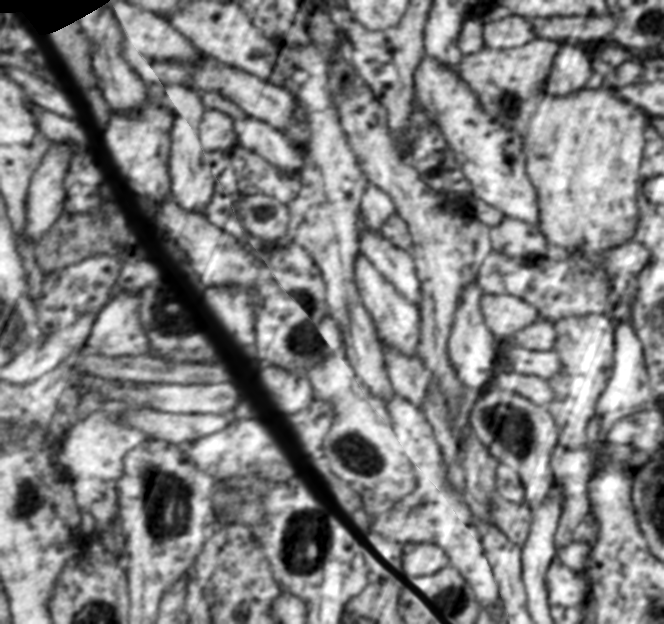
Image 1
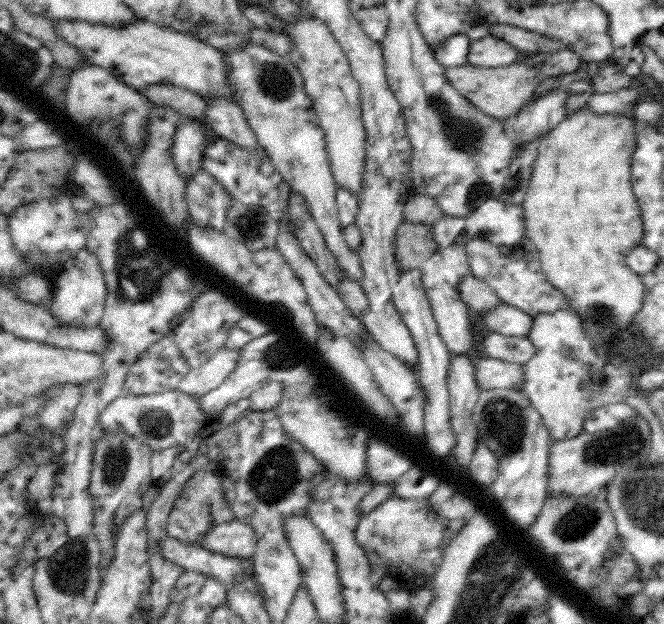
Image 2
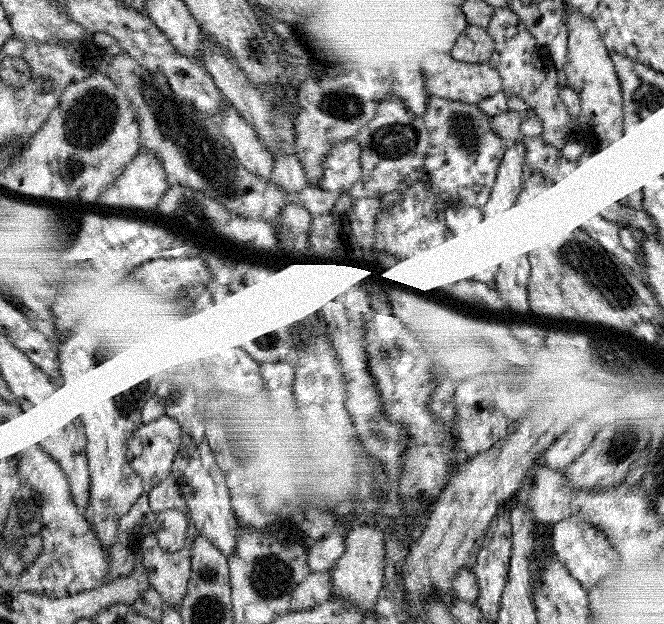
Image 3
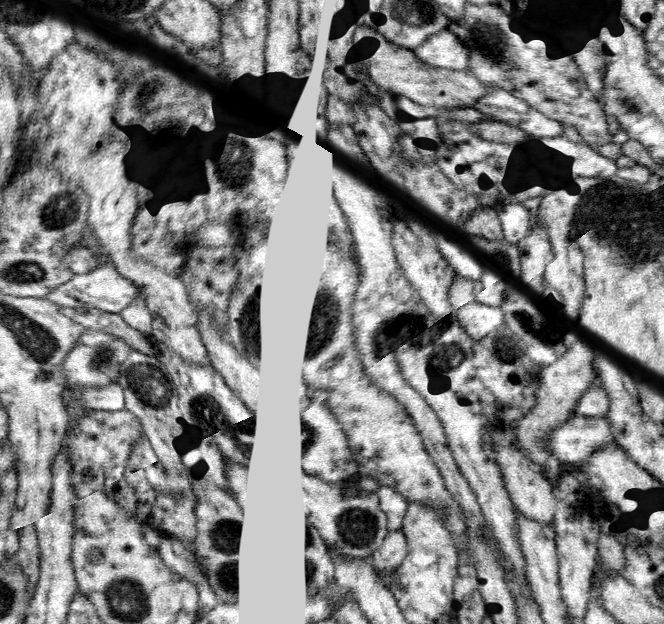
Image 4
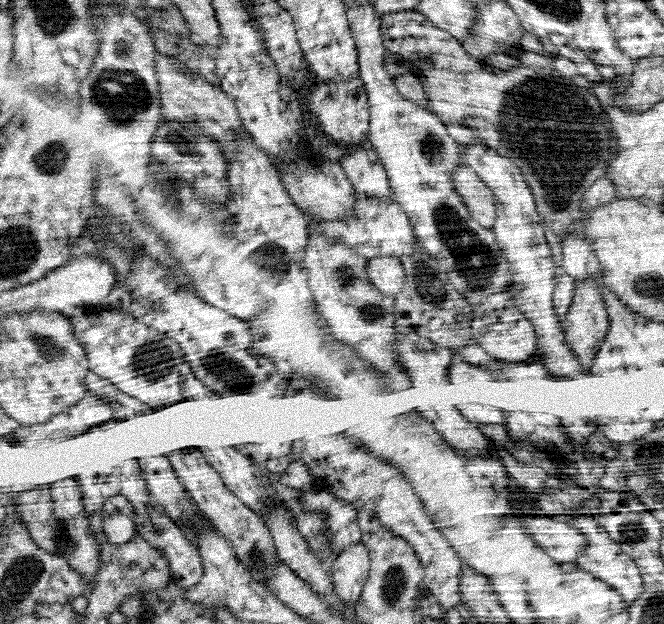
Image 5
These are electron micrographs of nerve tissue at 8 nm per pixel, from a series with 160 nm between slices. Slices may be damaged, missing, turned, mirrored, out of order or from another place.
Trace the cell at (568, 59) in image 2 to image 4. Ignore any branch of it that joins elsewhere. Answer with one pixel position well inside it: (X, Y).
(392, 68)

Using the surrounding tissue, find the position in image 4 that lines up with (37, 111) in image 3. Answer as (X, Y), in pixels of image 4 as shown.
(98, 83)

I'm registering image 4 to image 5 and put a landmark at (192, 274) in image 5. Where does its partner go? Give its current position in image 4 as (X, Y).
(180, 309)

